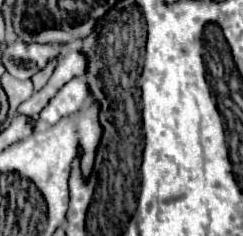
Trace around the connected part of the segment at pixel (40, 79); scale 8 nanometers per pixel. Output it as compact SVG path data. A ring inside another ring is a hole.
M62 56L52 58L50 62L46 62L46 66L44 66L42 70L38 70L38 74L34 74L34 78L32 78L32 82L34 82L34 90L40 90L40 88L42 88L42 86L48 82L48 78L52 76L52 72L54 72L56 64L60 62L60 58L62 58Z

